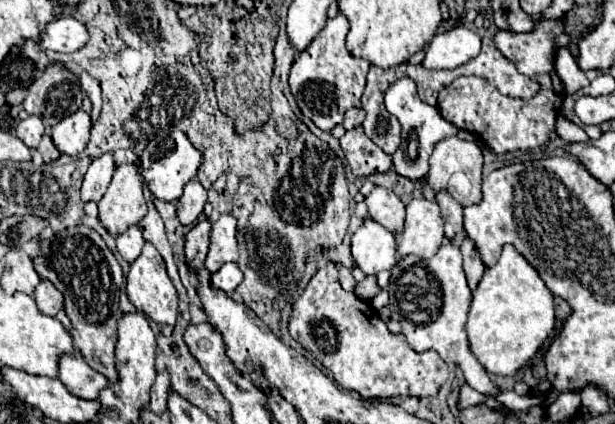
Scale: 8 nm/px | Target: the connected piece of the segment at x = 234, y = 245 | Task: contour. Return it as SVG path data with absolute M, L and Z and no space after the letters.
M220 215L220 219L212 223L210 251L204 265L210 273L216 273L224 263L238 261L238 255L240 249L236 239L236 219L232 215Z

